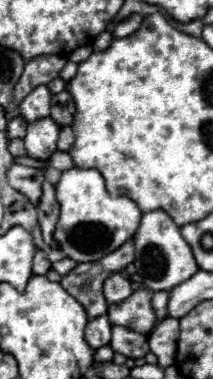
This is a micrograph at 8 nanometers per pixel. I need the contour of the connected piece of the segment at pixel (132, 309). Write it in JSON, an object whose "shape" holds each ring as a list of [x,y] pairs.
{"shape":[[[138,288],[124,302],[108,304],[110,324],[132,328],[134,332],[148,334],[156,324],[156,312],[152,306],[152,290]]]}

